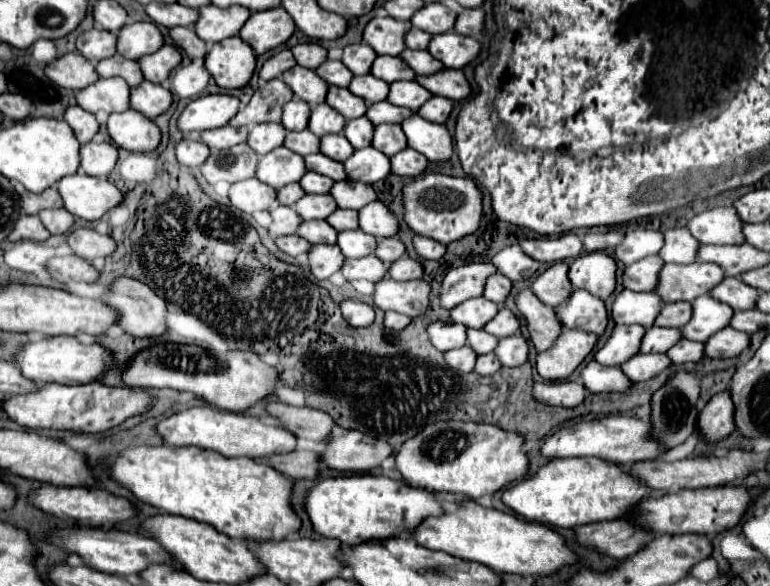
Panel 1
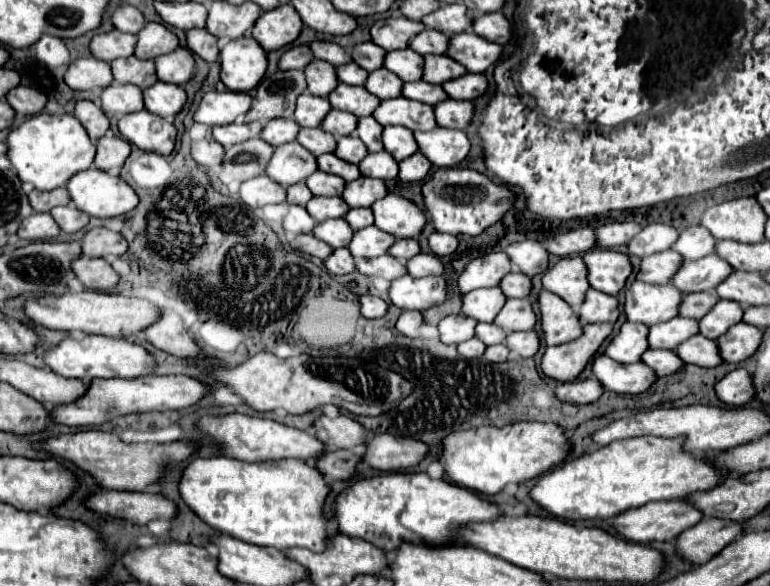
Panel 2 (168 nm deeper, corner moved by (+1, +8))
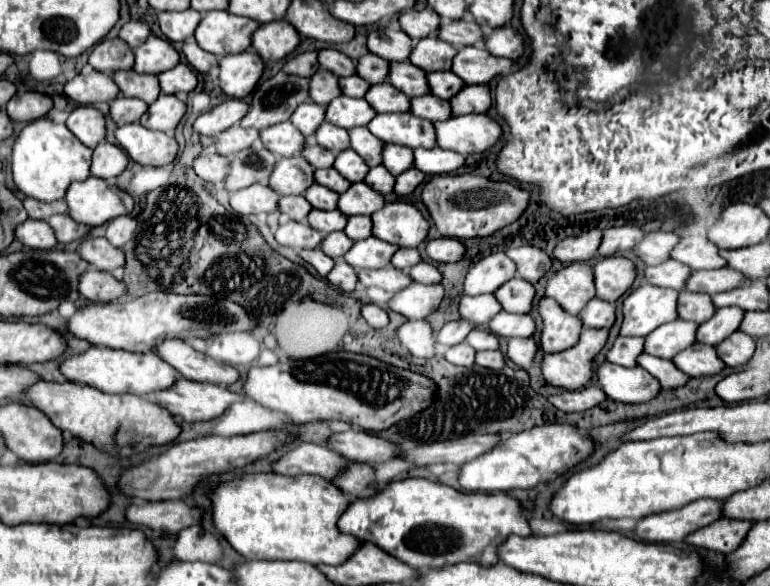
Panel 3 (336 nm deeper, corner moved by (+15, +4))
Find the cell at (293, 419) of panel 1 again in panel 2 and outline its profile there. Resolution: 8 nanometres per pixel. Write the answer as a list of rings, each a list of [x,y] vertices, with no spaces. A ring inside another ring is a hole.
[[[322,414],[312,422],[312,430],[328,450],[358,450],[358,446],[362,446],[366,440],[364,428],[344,414],[336,418],[328,418]]]

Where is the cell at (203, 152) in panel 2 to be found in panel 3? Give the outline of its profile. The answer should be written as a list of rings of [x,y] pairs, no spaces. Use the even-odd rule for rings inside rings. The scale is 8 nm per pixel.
[[[200,156],[198,160],[196,160],[196,164],[194,164],[194,170],[196,170],[196,174],[202,178],[202,180],[206,180],[206,182],[224,182],[226,180],[226,176],[228,176],[228,158],[224,158],[224,156],[212,156],[212,158],[208,158],[208,156]]]

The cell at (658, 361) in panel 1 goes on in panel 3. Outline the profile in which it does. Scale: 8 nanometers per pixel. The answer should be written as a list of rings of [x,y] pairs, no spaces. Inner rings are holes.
[[[640,354],[638,364],[642,368],[646,368],[652,376],[656,376],[664,390],[672,390],[676,386],[684,386],[684,382],[688,382],[688,378],[690,378],[688,374],[678,370],[672,360],[662,360],[662,358],[656,358],[656,356]]]

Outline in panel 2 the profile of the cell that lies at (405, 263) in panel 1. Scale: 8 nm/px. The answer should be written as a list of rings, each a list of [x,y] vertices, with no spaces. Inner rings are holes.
[[[420,252],[406,262],[406,270],[410,276],[422,278],[422,276],[430,276],[430,274],[442,274],[444,268],[442,268],[442,262],[438,256]]]

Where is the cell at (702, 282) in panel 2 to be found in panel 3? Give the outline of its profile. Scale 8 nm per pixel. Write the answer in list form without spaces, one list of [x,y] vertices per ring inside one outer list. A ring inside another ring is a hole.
[[[718,268],[718,270],[696,270],[692,272],[686,290],[692,292],[704,292],[704,294],[718,294],[722,290],[734,290],[736,286],[742,286],[750,282],[744,278],[738,270],[732,268]]]

